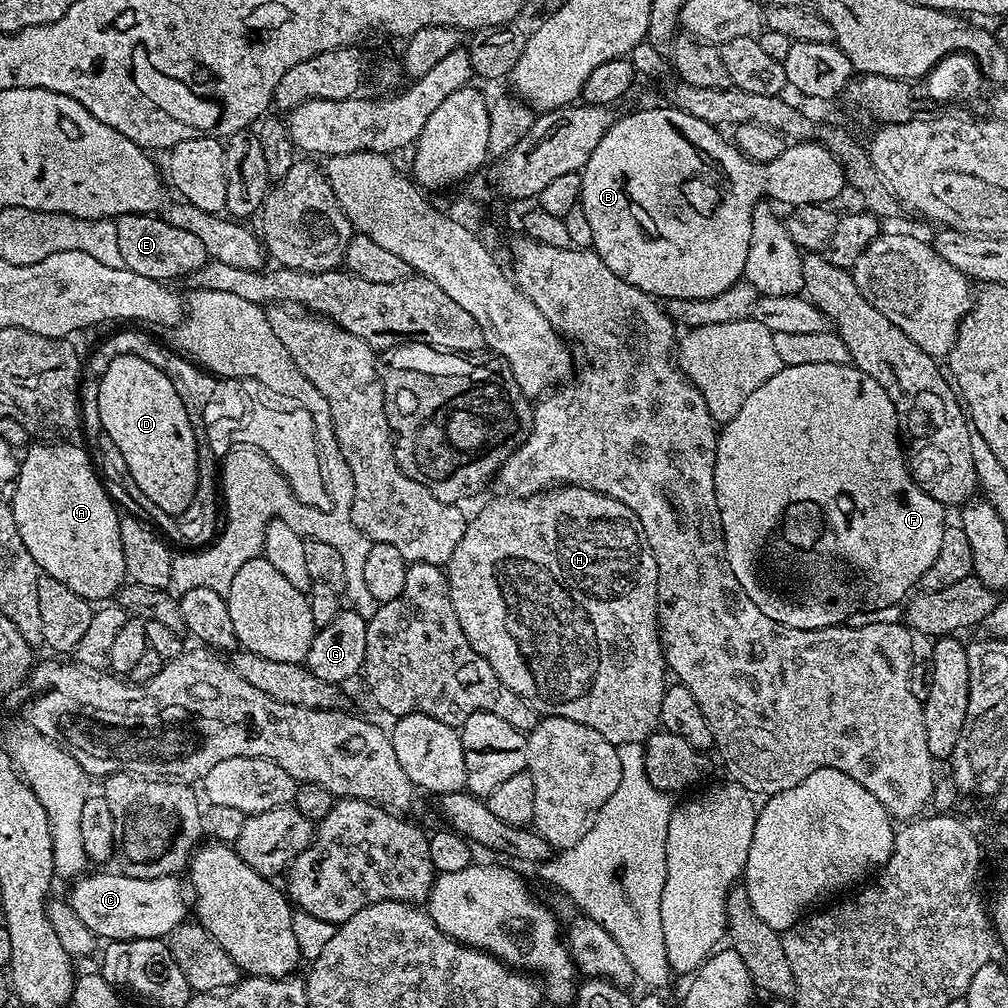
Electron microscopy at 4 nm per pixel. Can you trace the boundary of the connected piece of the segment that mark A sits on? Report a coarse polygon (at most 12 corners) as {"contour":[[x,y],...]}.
{"contour":[[72,442],[23,453],[14,522],[84,600],[126,580],[120,516]]}

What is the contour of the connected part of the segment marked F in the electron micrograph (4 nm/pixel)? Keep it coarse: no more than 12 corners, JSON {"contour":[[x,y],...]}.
{"contour":[[780,368],[719,429],[726,558],[766,618],[903,601],[946,508],[894,402]]}

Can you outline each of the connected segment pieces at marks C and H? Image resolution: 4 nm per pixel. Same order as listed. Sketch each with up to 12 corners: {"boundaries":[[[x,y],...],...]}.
{"boundaries":[[[85,874],[66,901],[97,938],[167,938],[189,915],[176,876]],[[500,494],[446,571],[541,717],[661,727],[658,566],[630,506]]]}

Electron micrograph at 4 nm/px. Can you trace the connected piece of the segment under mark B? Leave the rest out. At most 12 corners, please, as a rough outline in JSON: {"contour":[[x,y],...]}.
{"contour":[[677,108],[580,172],[592,248],[661,301],[734,286],[752,212],[827,205],[822,142],[755,164]]}

